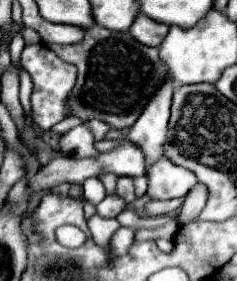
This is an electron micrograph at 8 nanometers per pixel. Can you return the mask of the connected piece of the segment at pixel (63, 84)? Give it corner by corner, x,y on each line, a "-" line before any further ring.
45,44
25,46
21,54
21,66
31,74
33,80
33,92
31,92
31,120
41,130
51,130
57,122
67,118
69,108
65,108
65,100
69,98
69,92
73,90
73,84
77,80
77,68
69,62
63,62
55,52
45,48

